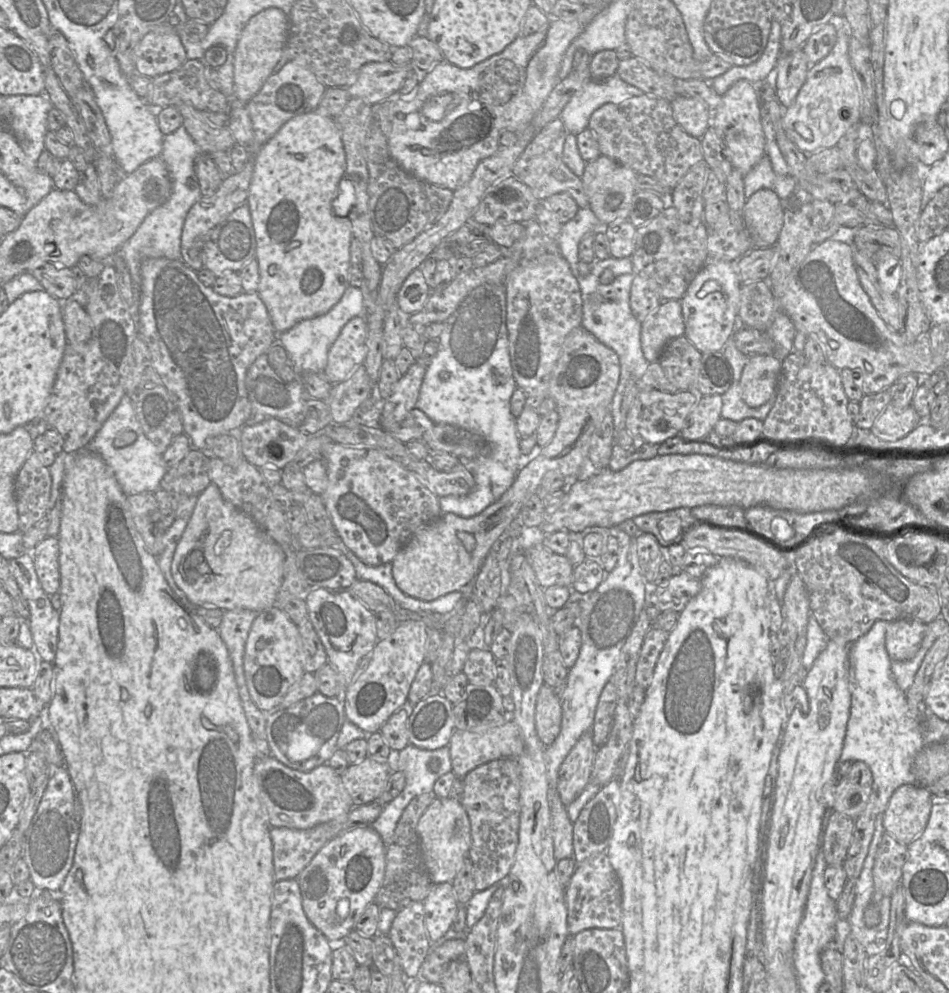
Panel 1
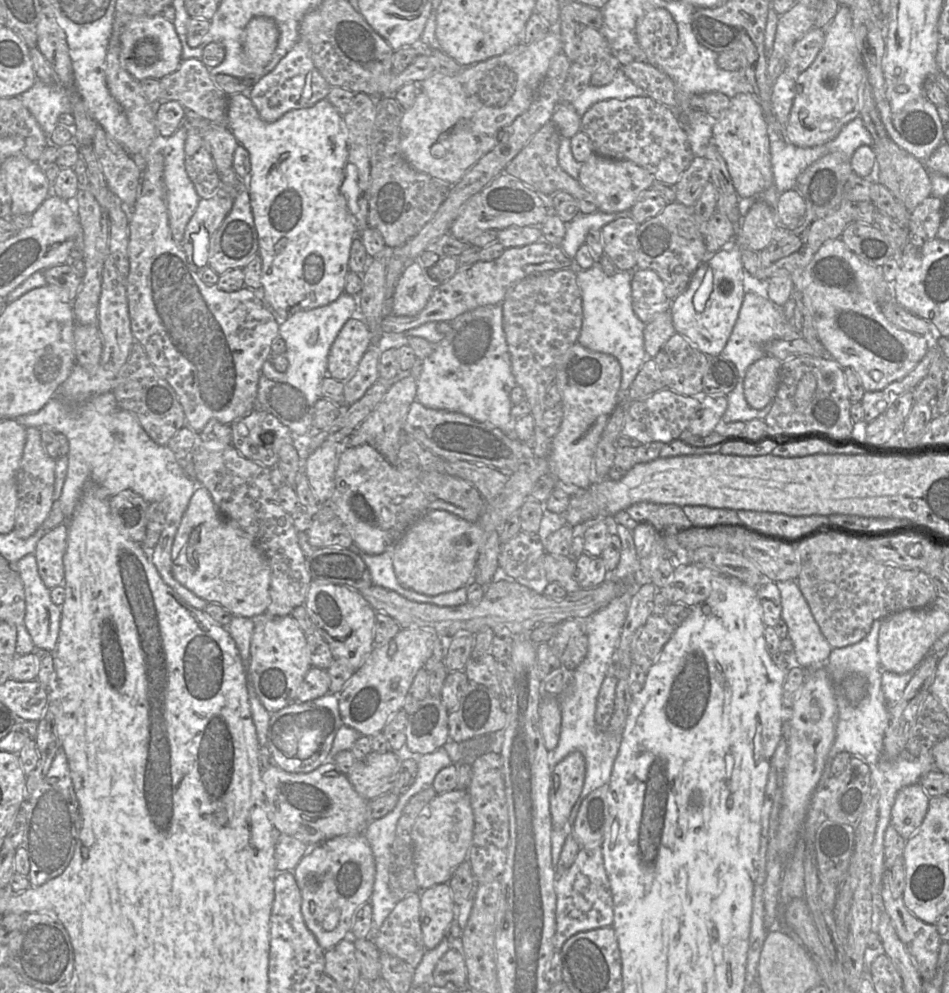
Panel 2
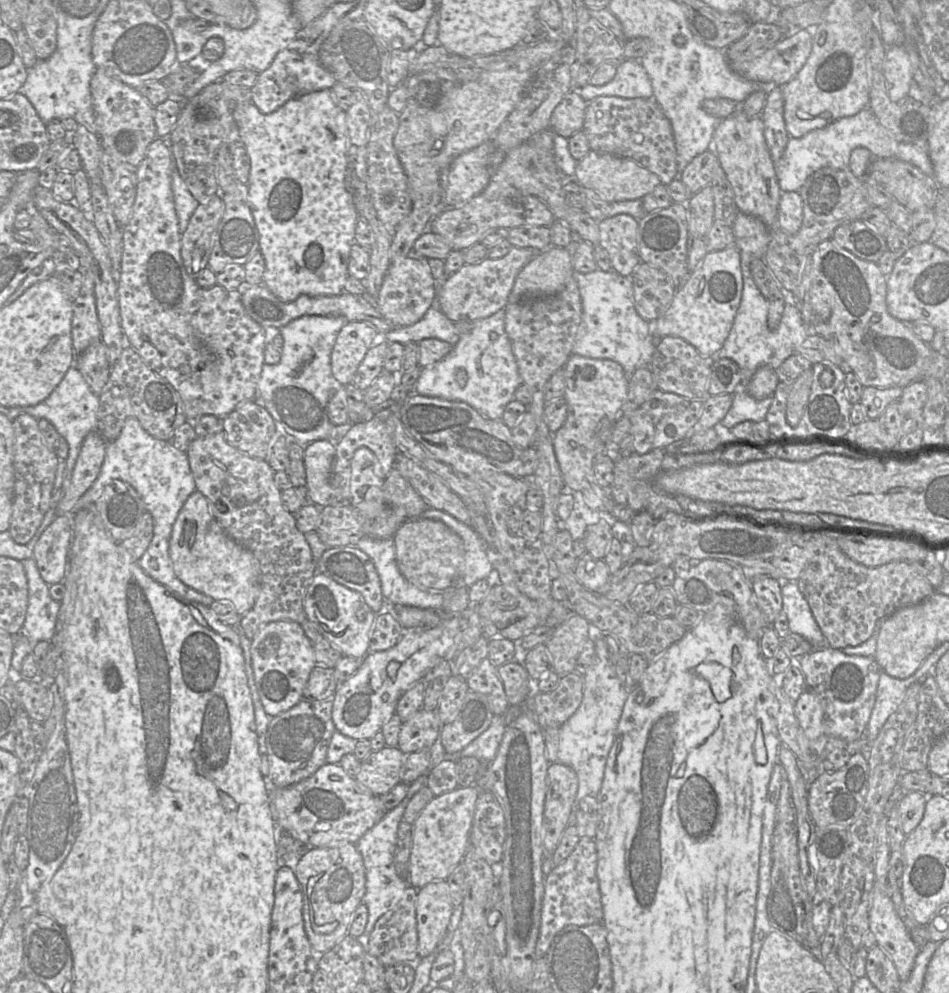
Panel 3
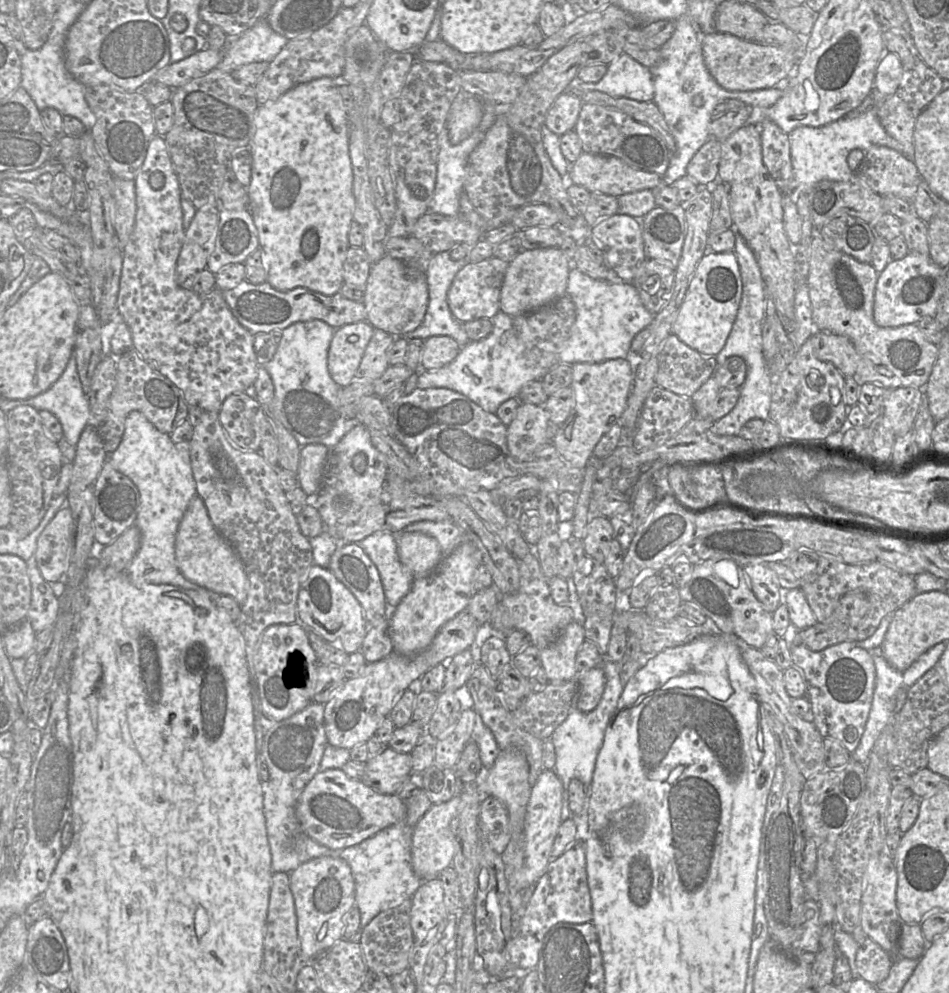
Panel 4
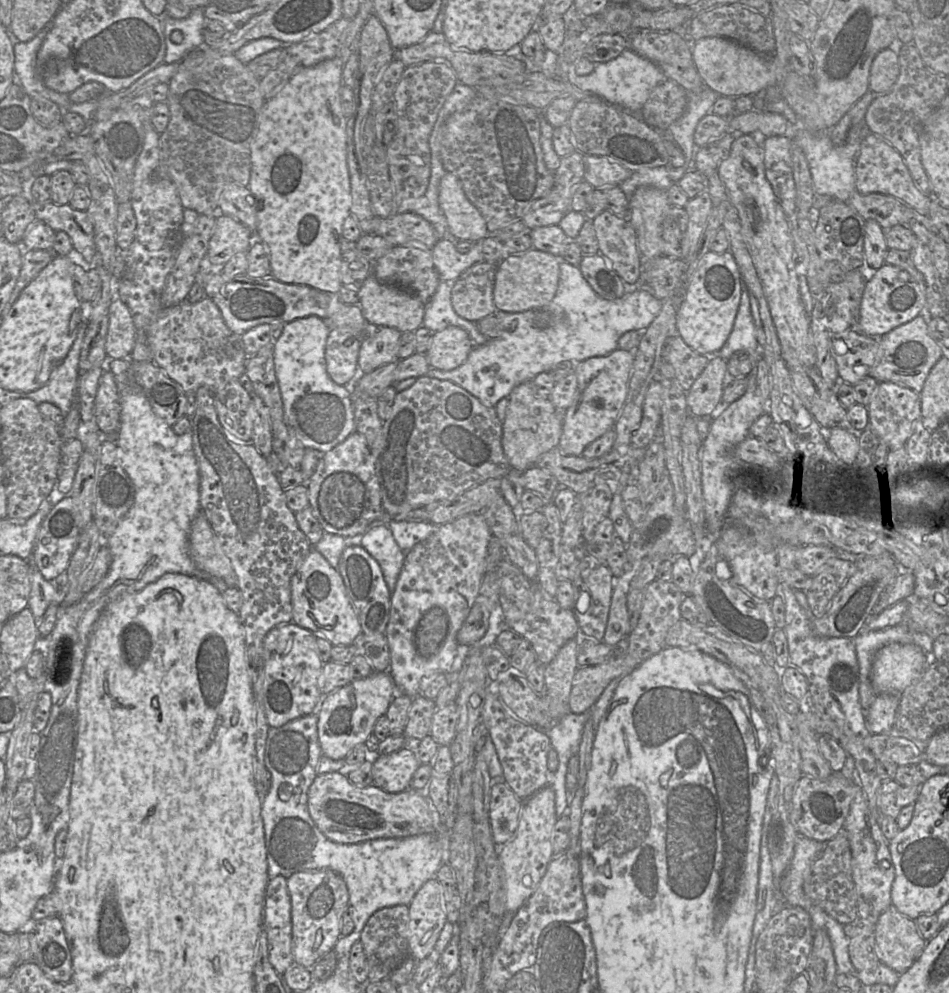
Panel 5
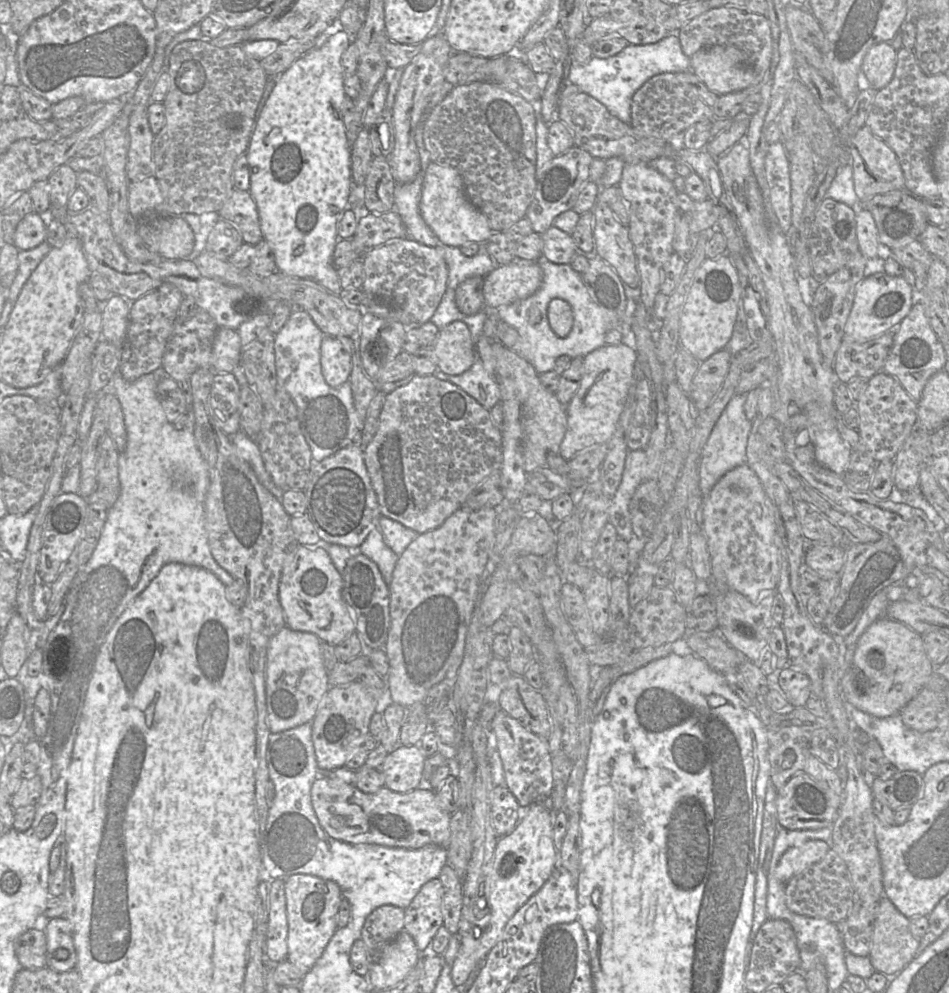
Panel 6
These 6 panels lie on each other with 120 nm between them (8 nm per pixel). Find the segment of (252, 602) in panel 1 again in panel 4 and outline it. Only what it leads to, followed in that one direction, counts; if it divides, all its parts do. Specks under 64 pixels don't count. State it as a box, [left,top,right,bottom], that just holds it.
[175,496,249,606]

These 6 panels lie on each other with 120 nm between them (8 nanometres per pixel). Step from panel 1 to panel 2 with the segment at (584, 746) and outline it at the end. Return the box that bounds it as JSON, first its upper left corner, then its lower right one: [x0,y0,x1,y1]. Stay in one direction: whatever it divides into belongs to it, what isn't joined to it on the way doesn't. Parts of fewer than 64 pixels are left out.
[549,751,585,829]

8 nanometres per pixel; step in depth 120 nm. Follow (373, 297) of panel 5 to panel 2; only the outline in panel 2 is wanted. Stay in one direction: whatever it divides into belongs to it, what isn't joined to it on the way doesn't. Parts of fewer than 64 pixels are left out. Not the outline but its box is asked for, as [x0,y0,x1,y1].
[393,258,434,316]

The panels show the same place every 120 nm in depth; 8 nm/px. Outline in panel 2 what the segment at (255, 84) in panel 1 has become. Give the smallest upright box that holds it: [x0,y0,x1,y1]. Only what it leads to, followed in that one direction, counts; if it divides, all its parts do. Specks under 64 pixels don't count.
[243,16,279,68]

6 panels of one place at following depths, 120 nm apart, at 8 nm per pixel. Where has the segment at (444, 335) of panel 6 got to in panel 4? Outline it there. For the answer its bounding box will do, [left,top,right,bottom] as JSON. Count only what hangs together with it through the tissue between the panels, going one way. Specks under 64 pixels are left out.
[421,336,461,370]

